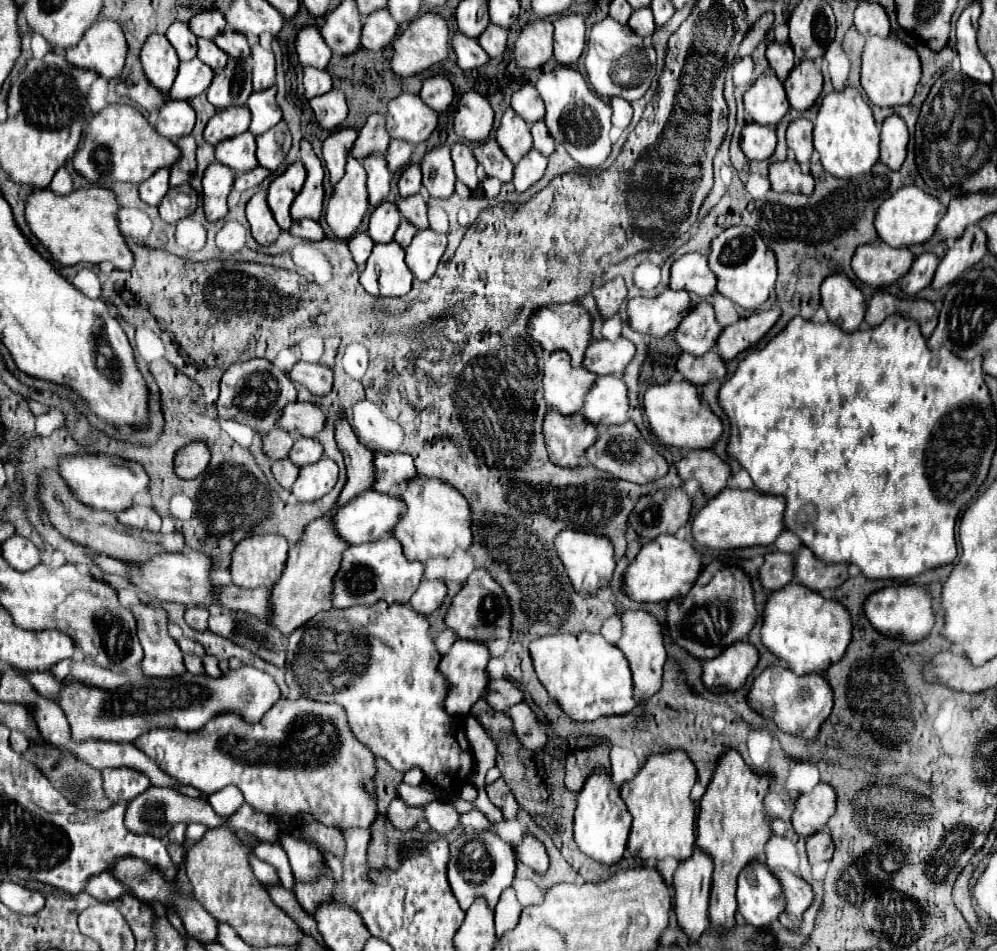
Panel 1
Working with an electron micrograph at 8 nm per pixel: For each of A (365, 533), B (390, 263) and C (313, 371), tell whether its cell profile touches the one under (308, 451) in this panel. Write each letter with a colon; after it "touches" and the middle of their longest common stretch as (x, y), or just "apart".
A: apart
B: apart
C: apart

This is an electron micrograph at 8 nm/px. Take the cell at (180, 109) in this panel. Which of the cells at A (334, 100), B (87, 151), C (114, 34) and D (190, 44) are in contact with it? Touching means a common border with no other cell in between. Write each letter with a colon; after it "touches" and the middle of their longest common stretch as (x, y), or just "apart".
A: apart
B: touches (163, 135)
C: apart
D: apart

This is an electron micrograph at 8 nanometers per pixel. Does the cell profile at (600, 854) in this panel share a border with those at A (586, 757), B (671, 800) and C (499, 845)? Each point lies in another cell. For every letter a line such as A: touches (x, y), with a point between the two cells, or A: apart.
A: touches (591, 774)
B: touches (630, 815)
C: apart

